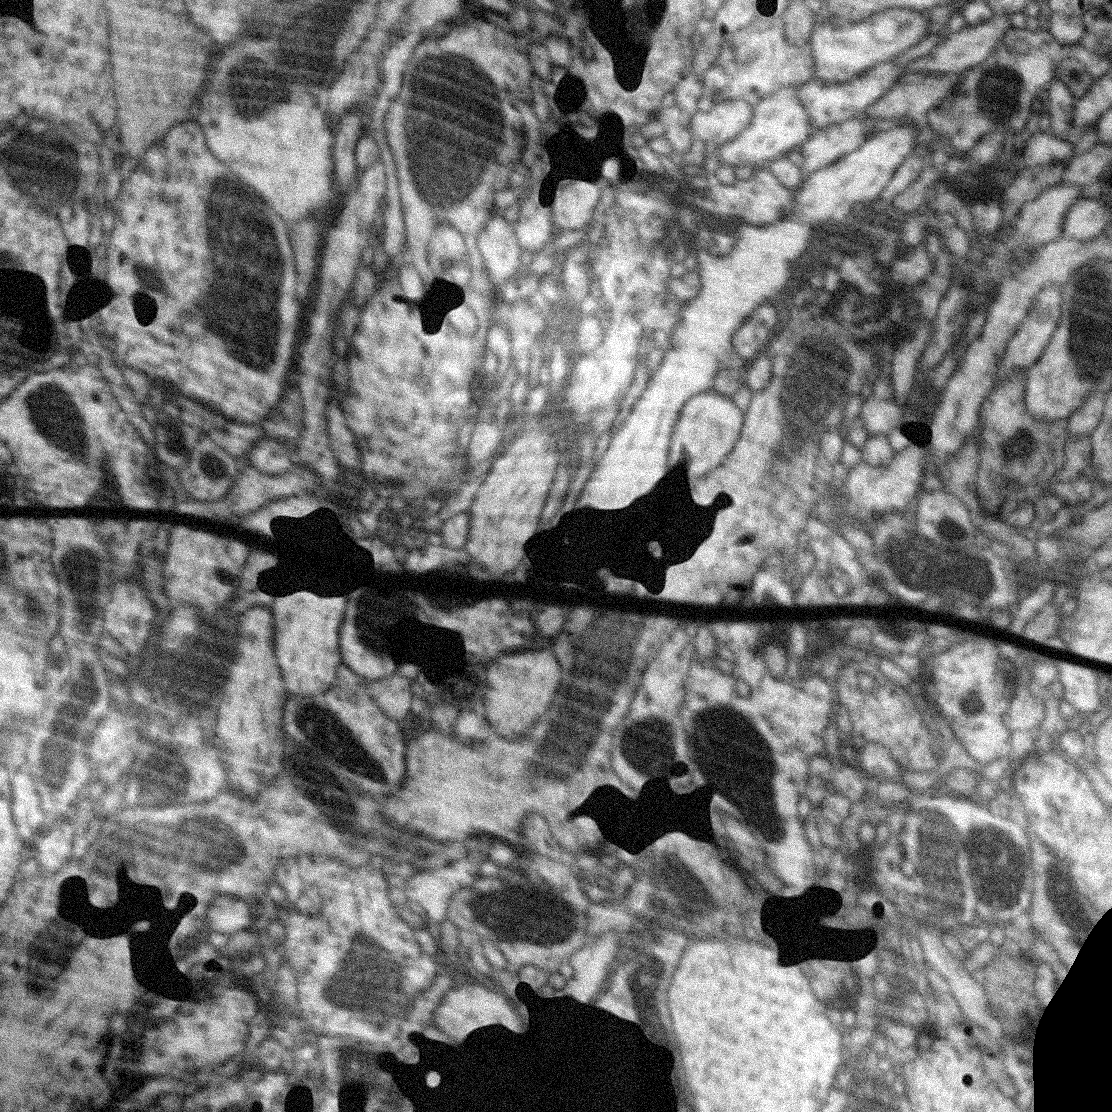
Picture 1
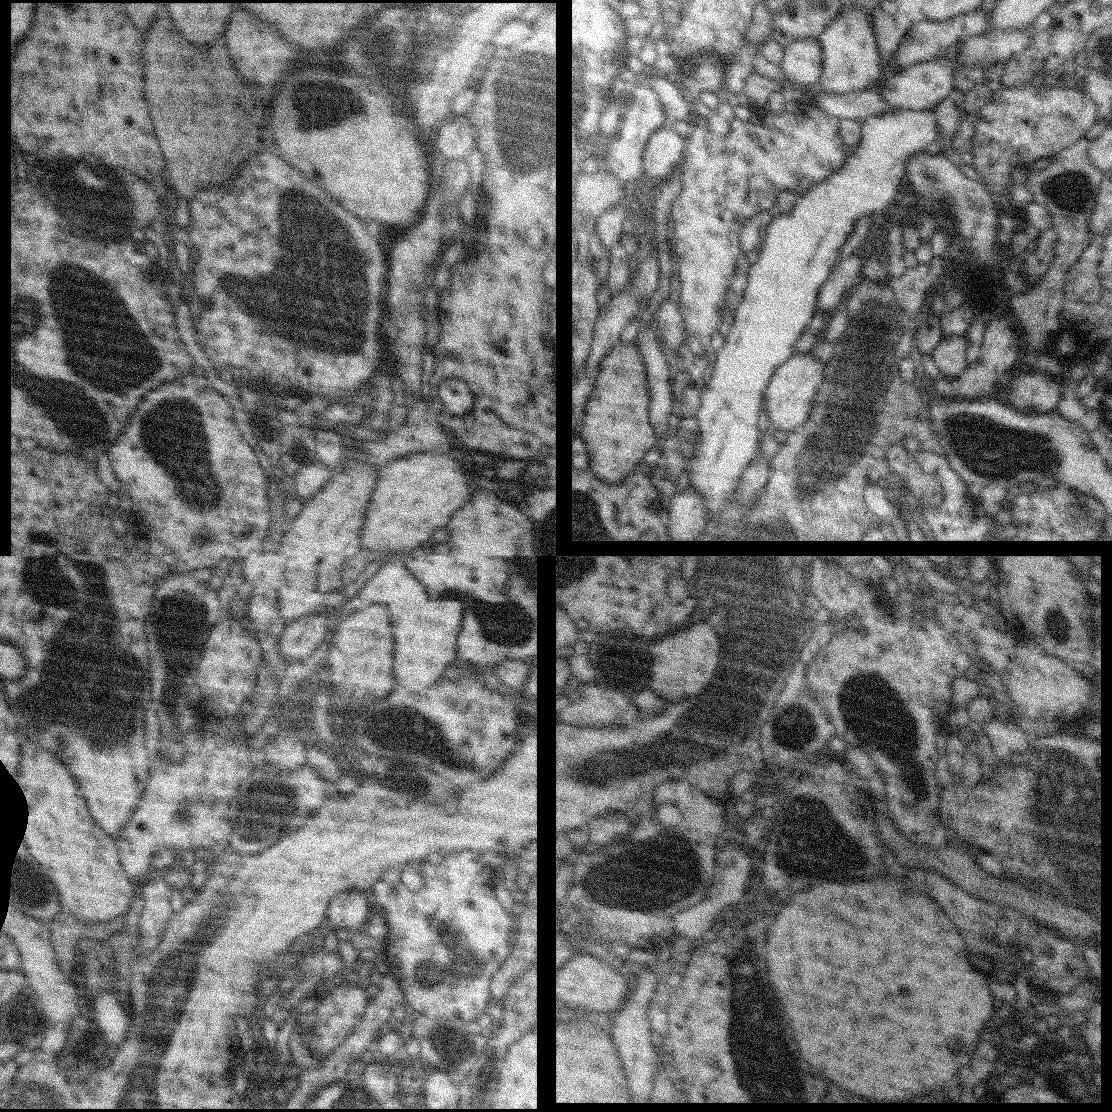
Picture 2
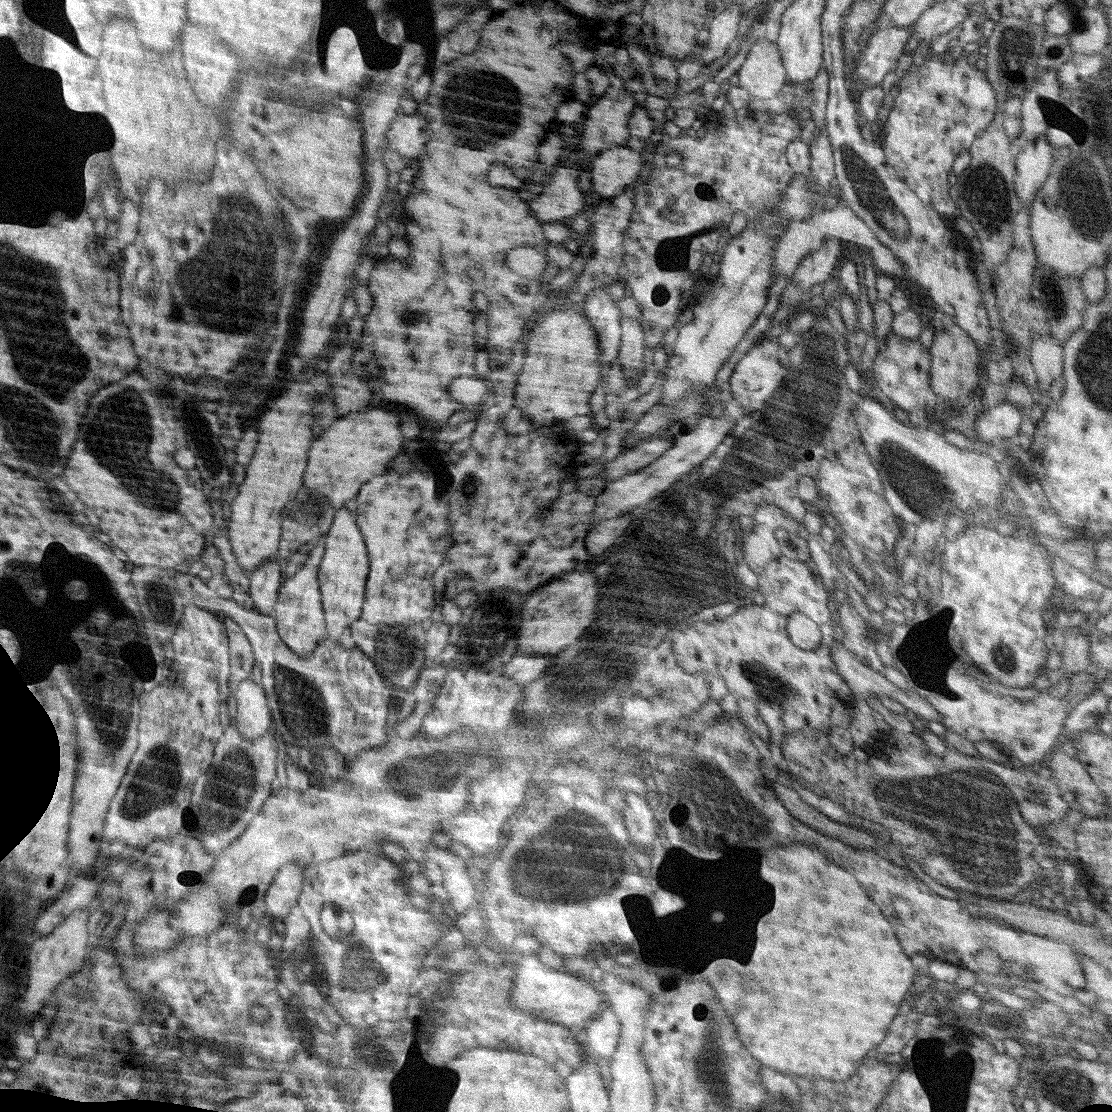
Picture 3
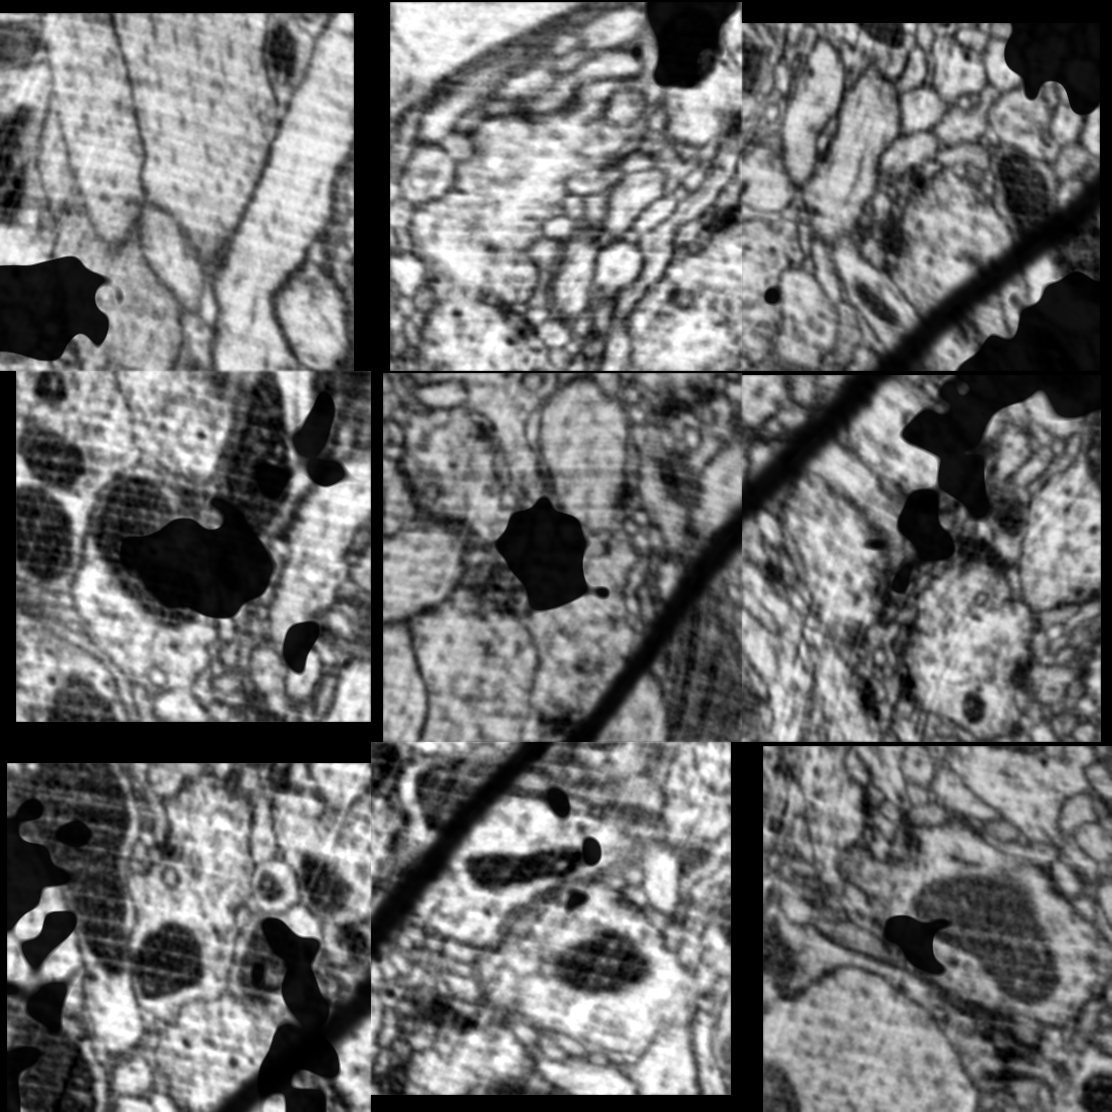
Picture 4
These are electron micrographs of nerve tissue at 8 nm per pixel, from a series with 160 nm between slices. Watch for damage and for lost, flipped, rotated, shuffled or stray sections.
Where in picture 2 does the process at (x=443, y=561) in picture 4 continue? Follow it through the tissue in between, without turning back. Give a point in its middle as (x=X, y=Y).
(x=419, y=493)

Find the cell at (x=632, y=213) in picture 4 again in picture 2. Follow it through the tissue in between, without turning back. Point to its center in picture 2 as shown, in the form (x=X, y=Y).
(x=626, y=160)

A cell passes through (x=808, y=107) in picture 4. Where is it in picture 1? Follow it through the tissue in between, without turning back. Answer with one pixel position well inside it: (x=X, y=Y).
(x=780, y=126)

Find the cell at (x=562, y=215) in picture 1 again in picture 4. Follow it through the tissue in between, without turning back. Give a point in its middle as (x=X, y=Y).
(x=618, y=269)

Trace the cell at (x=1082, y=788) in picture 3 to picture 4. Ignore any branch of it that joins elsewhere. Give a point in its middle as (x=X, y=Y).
(x=1097, y=842)

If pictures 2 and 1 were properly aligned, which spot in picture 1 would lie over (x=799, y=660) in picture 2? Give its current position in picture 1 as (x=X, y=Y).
(x=643, y=682)

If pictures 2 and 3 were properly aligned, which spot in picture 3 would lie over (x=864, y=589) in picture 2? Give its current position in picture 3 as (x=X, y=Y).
(x=807, y=583)

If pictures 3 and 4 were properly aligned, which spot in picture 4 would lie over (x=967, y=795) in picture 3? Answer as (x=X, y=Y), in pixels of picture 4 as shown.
(x=1006, y=894)

